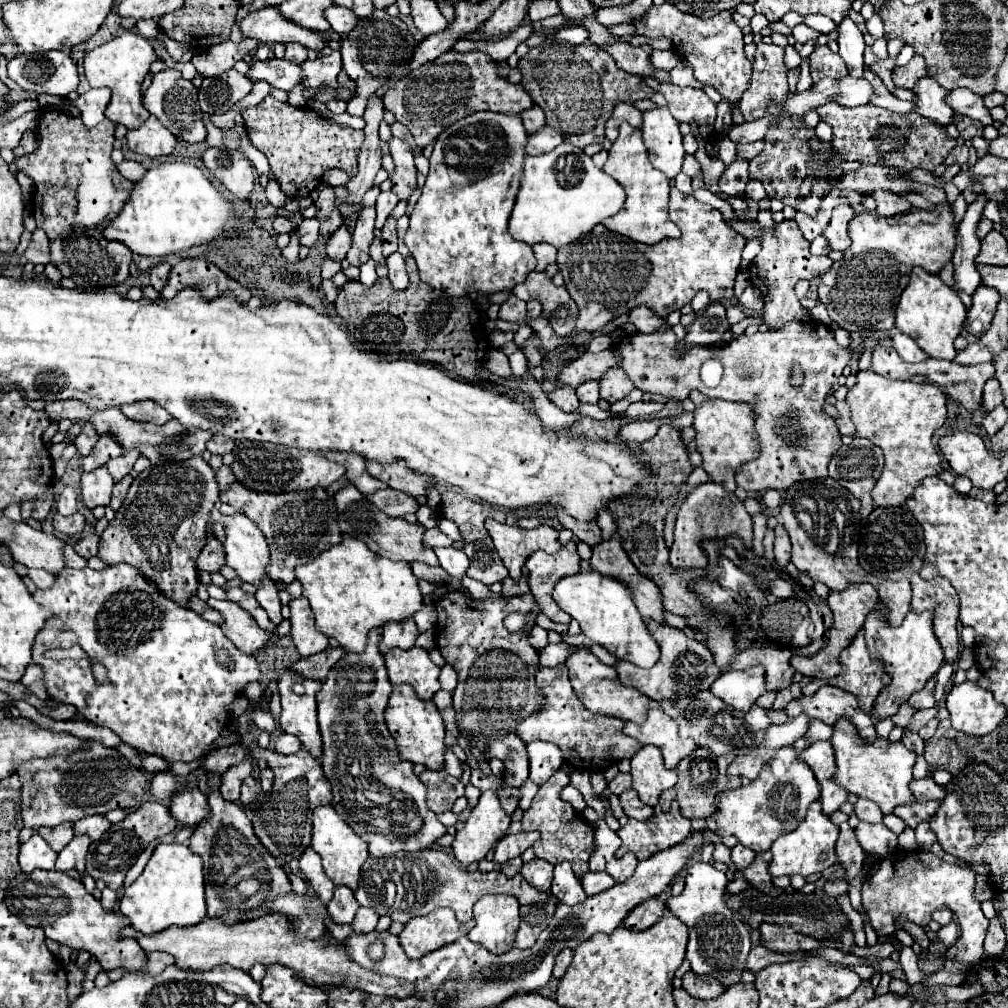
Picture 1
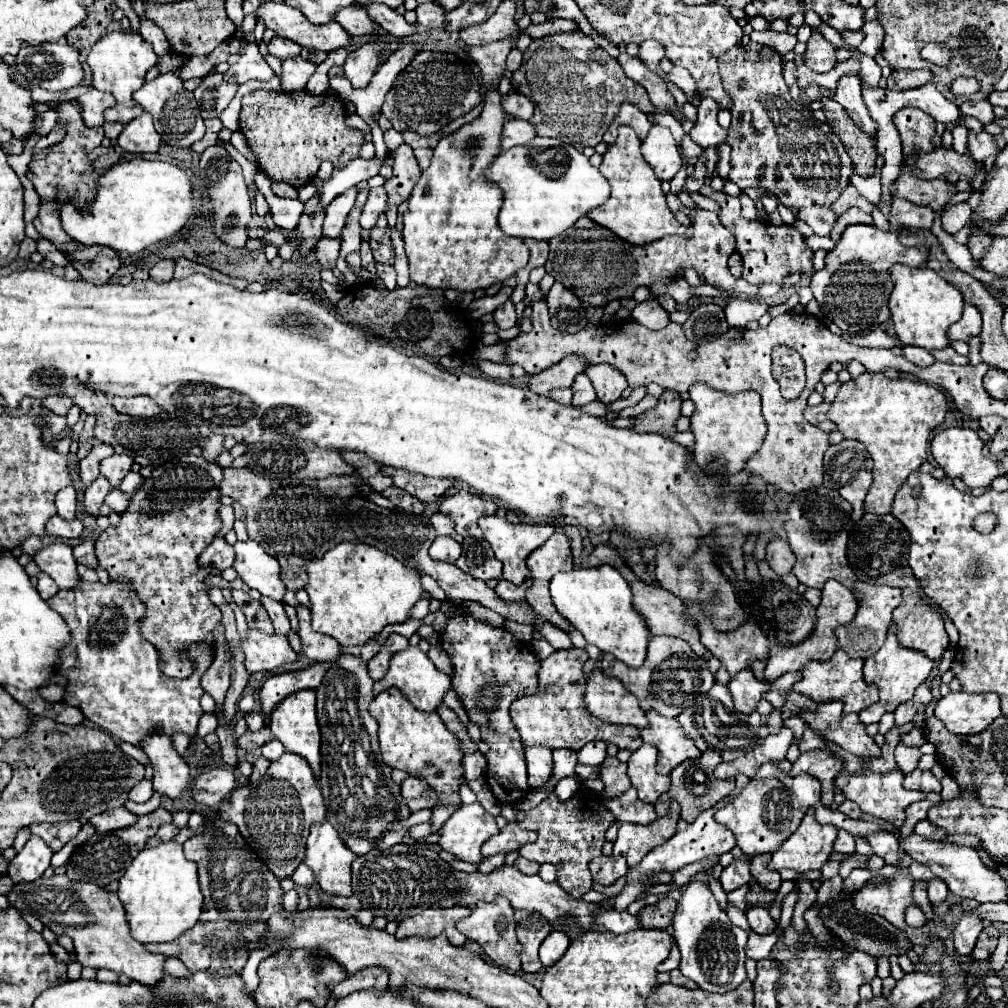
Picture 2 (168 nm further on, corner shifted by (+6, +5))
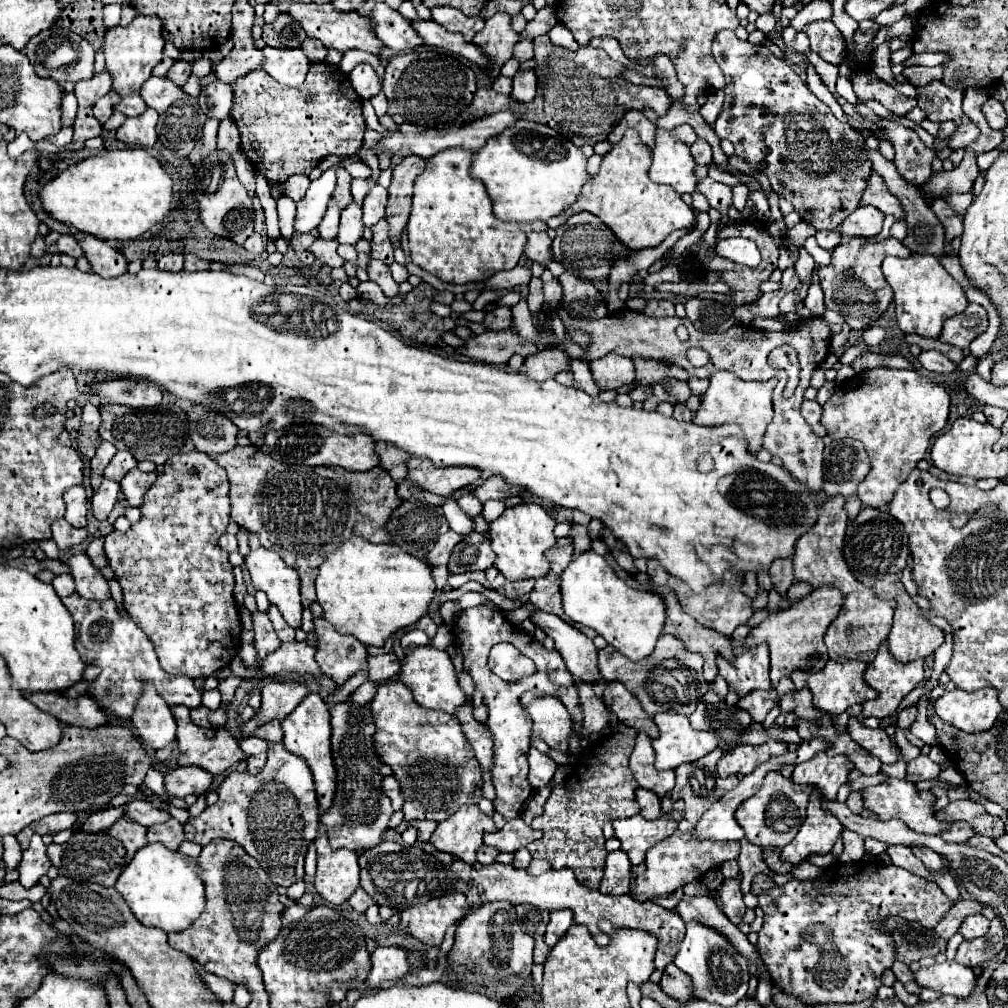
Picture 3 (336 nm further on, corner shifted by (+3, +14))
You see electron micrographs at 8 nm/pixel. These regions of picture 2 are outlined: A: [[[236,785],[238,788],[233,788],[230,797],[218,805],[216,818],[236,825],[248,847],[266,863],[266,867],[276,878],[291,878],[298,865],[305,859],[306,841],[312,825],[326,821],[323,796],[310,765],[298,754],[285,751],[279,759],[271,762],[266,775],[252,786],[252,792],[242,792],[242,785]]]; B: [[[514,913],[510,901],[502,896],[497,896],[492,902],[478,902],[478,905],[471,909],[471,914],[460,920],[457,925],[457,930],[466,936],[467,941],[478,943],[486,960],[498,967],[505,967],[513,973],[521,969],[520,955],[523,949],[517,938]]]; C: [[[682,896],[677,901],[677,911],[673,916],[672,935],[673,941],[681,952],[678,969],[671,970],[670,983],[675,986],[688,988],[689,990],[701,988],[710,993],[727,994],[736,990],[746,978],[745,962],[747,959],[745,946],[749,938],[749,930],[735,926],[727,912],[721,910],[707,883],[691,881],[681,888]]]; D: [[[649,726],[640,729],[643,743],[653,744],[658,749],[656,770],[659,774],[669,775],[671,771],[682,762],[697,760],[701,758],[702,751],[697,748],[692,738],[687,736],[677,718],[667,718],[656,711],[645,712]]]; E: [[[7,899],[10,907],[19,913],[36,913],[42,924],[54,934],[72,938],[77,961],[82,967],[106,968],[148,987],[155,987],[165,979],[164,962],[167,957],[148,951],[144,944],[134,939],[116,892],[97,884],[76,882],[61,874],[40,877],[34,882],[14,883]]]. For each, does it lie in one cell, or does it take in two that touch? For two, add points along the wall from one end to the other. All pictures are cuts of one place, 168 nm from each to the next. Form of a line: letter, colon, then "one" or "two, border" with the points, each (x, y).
A: one
B: one
C: two, border (677, 969), (691, 979), (697, 987)
D: one
E: one

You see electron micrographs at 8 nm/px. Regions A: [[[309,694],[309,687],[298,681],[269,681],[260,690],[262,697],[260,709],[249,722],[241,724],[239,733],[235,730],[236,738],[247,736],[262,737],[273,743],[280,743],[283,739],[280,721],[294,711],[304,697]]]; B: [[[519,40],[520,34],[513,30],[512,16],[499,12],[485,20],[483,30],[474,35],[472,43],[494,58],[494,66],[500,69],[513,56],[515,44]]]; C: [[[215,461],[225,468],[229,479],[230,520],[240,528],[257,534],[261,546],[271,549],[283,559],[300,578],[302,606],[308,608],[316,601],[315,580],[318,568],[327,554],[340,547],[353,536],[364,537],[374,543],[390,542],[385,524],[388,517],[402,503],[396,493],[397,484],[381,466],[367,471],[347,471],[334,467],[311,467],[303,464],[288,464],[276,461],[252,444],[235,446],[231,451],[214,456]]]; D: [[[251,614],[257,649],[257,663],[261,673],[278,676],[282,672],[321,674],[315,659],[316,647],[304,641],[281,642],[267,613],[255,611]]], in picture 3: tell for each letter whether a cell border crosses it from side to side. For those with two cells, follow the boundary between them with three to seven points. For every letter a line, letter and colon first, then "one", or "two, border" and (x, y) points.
A: two, border (279, 721), (277, 719), (268, 720), (260, 724), (251, 735)
B: one
C: one
D: two, border (282, 642), (270, 652), (258, 663)

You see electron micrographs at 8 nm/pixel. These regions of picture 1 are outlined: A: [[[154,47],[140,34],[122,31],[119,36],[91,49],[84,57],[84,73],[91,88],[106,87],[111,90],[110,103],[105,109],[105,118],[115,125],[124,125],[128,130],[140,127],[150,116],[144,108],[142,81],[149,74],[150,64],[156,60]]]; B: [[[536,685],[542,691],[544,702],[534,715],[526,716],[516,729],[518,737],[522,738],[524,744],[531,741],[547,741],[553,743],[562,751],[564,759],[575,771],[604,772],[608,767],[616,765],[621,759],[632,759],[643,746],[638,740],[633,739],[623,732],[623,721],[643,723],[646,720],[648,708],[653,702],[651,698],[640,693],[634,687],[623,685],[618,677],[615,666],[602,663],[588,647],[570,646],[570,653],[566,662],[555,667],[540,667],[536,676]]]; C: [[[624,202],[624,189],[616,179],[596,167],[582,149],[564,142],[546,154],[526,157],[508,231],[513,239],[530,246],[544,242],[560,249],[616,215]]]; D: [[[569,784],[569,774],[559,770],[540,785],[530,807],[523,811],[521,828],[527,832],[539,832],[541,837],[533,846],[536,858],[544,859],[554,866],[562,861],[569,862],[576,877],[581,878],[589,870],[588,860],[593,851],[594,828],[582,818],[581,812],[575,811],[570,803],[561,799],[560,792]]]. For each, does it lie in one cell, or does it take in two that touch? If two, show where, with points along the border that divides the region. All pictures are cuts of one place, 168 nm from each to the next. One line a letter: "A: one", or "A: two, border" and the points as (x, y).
A: one
B: two, border (563, 664), (574, 694), (590, 711), (610, 714), (623, 720)
C: one
D: one

